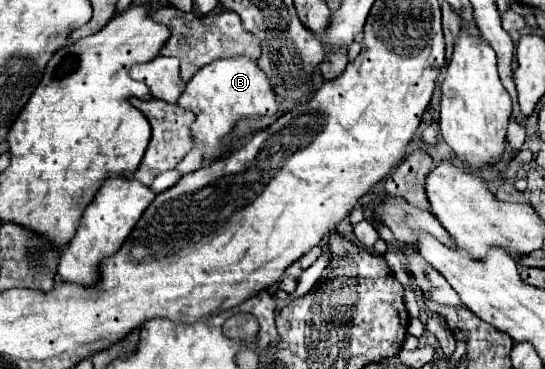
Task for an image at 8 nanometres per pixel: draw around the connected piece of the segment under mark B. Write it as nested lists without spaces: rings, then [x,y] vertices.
[[[234,56],[214,60],[202,66],[186,84],[178,104],[196,114],[196,122],[192,124],[192,136],[198,142],[204,142],[204,156],[210,156],[214,148],[218,148],[222,136],[234,128],[236,120],[242,116],[258,116],[266,112],[276,112],[276,92],[266,76],[266,72],[256,64],[256,60],[248,56]]]

